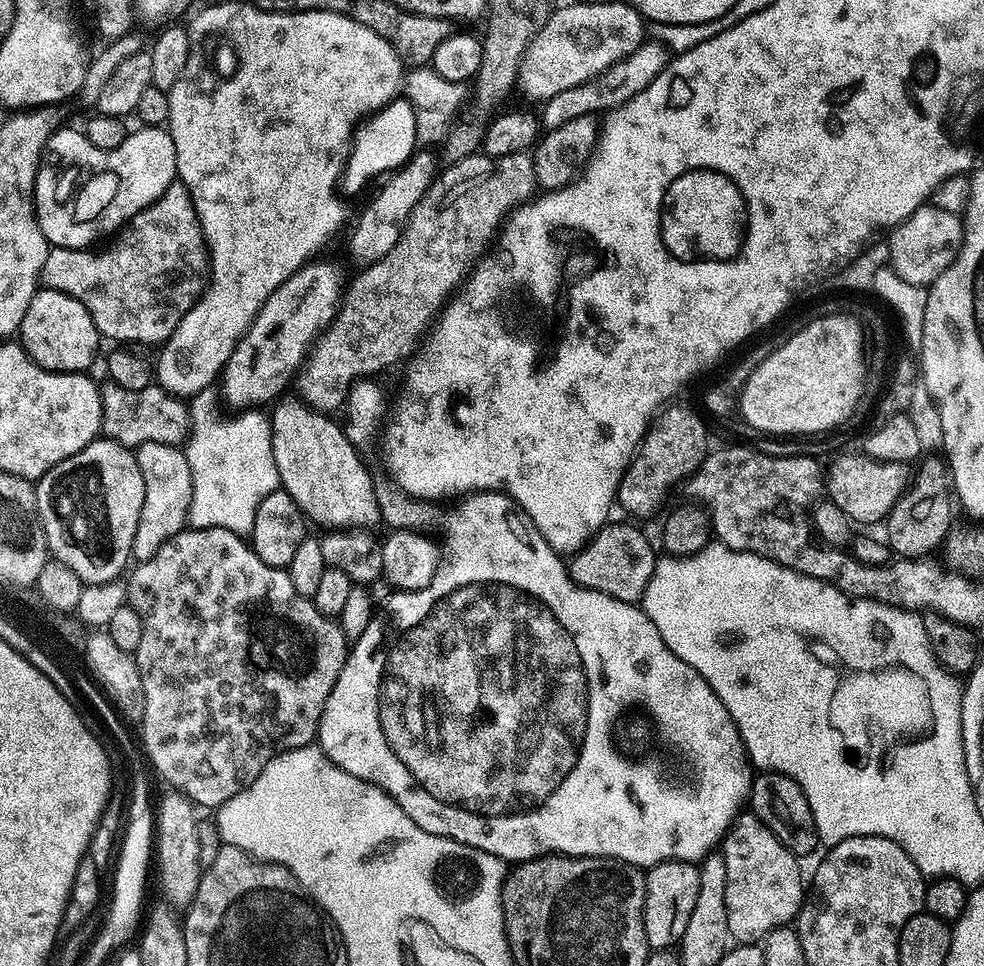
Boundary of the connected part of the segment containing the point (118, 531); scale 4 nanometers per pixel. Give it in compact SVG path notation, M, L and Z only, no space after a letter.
M107 438L94 439L78 450L78 454L58 462L58 466L35 481L35 486L40 525L44 527L48 551L55 560L70 566L70 570L74 570L74 574L78 574L85 584L110 582L129 567L134 530L138 530L138 518L142 514L142 502L146 494L142 470L138 470L133 449Z

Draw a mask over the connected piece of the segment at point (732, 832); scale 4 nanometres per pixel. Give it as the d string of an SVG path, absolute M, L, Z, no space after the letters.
M750 810L741 811L740 815L733 820L732 827L724 833L722 851L724 854L724 861L726 862L726 894L724 895L726 898L726 922L730 926L732 940L735 941L737 945L756 944L757 942L763 941L764 937L770 934L770 930L791 925L796 917L800 915L800 908L803 906L806 899L806 876L800 873L801 861L795 854L790 850L786 850L786 846L782 846L782 842L778 842L776 835L774 835L774 833L772 833Z

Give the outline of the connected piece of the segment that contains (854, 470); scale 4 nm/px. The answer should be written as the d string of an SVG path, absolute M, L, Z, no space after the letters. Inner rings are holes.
M863 454L857 456L837 455L836 461L826 472L826 496L842 514L846 514L853 525L876 524L887 521L892 507L908 490L910 483L909 465L898 462L882 462Z

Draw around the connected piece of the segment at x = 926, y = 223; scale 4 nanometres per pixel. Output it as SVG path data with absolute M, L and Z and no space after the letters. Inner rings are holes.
M925 206L914 210L910 218L891 229L888 240L888 256L893 272L911 284L930 286L946 270L950 262L954 262L960 243L964 241L964 222L957 213Z

